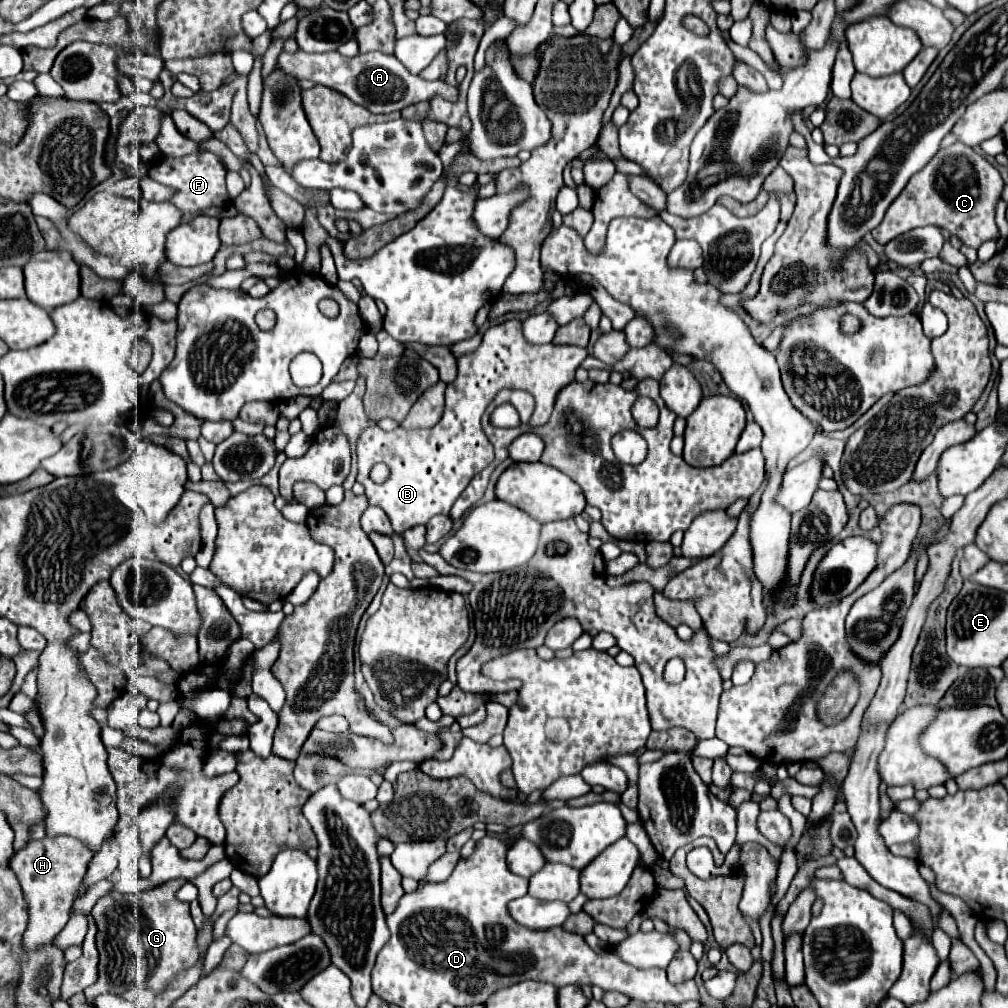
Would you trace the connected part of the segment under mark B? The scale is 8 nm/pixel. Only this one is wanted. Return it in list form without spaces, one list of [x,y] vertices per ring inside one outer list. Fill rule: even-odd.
[[[520,320],[490,326],[484,332],[482,344],[474,352],[458,358],[458,378],[446,388],[446,410],[434,428],[412,432],[396,428],[392,432],[384,432],[378,426],[368,426],[362,430],[356,442],[356,480],[366,488],[368,502],[380,506],[388,514],[396,532],[426,524],[436,514],[448,514],[472,476],[492,462],[492,444],[486,440],[480,422],[494,396],[502,388],[532,394],[536,410],[530,418],[530,426],[544,426],[554,412],[558,392],[574,380],[574,372],[586,354],[586,348],[576,346],[530,346],[522,336]],[[378,462],[384,462],[390,468],[390,476],[384,484],[376,484],[370,478],[370,470]]]

